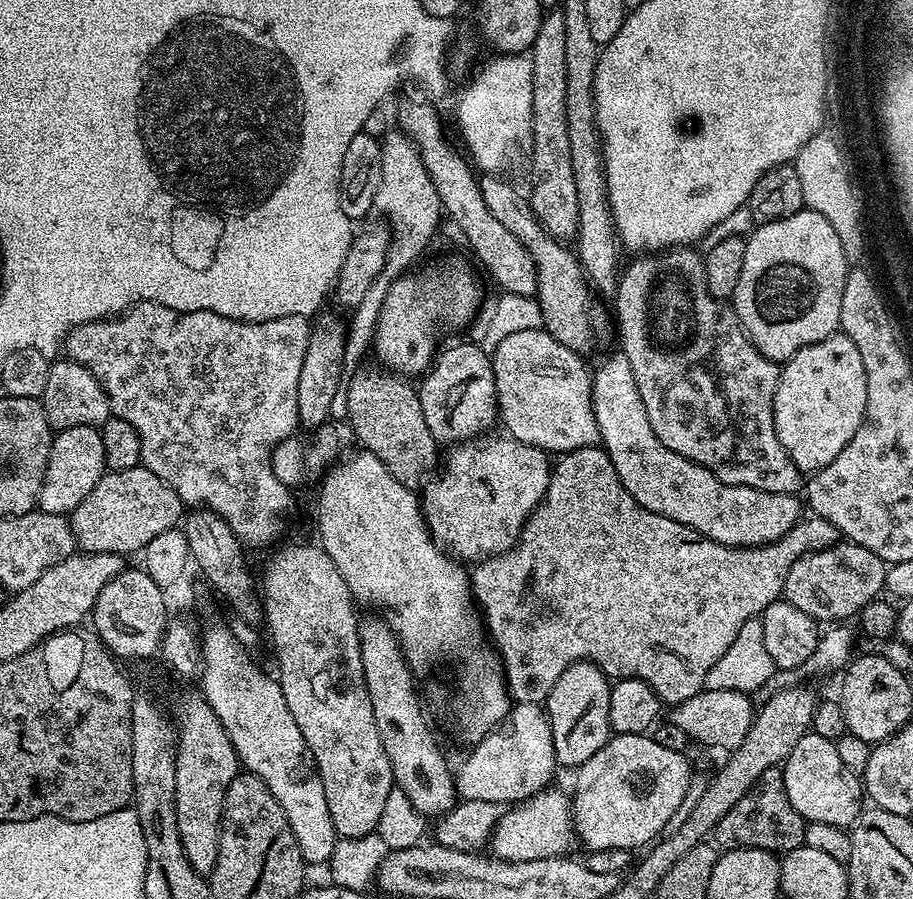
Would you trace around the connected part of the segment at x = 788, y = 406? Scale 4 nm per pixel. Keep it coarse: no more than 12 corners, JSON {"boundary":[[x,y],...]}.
{"boundary":[[843,334],[783,361],[778,442],[811,474],[858,430],[866,366]]}

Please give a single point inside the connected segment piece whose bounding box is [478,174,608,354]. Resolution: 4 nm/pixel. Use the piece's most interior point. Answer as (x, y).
(571, 314)

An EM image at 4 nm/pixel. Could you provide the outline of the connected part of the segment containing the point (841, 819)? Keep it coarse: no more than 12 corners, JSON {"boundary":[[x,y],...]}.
{"boundary":[[811,730],[782,765],[805,822],[851,829],[866,793]]}

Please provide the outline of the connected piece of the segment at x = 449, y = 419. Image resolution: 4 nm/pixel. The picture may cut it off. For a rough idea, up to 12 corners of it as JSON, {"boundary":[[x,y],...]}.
{"boundary":[[479,343],[435,357],[418,384],[437,445],[498,424],[492,357]]}

